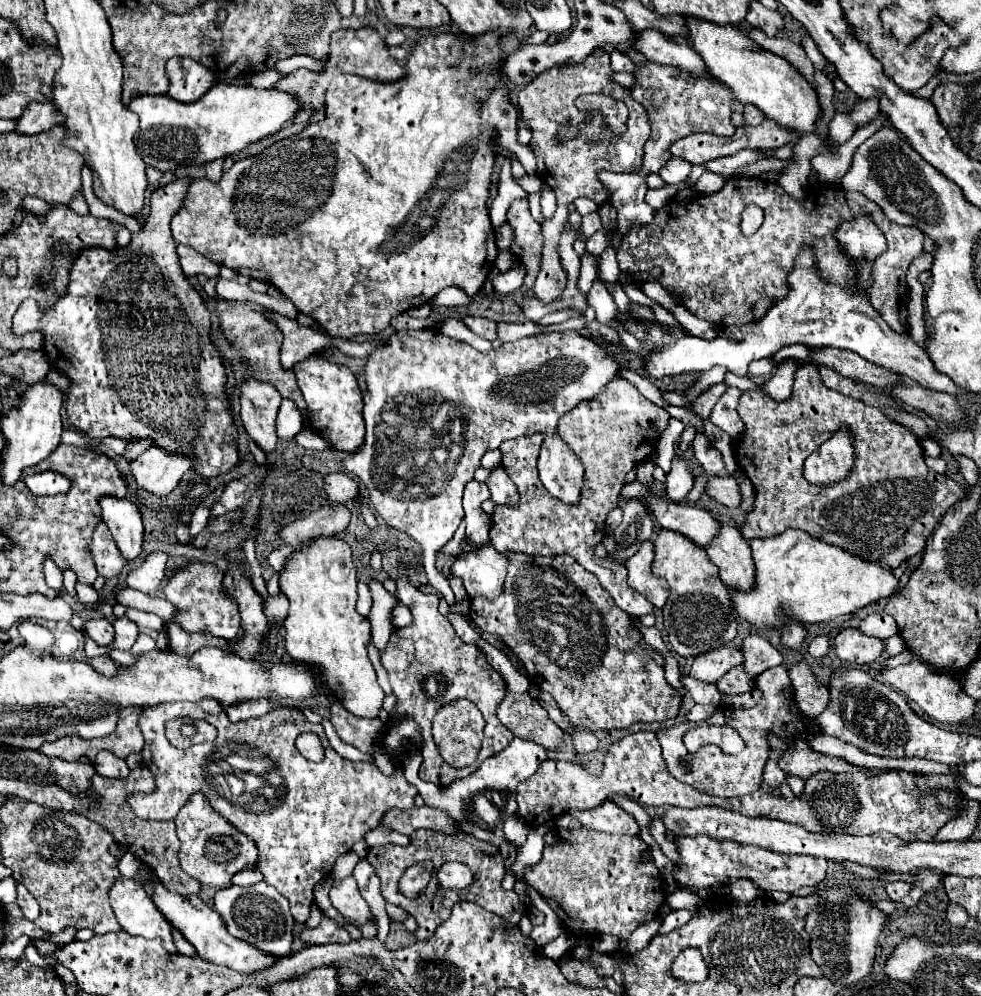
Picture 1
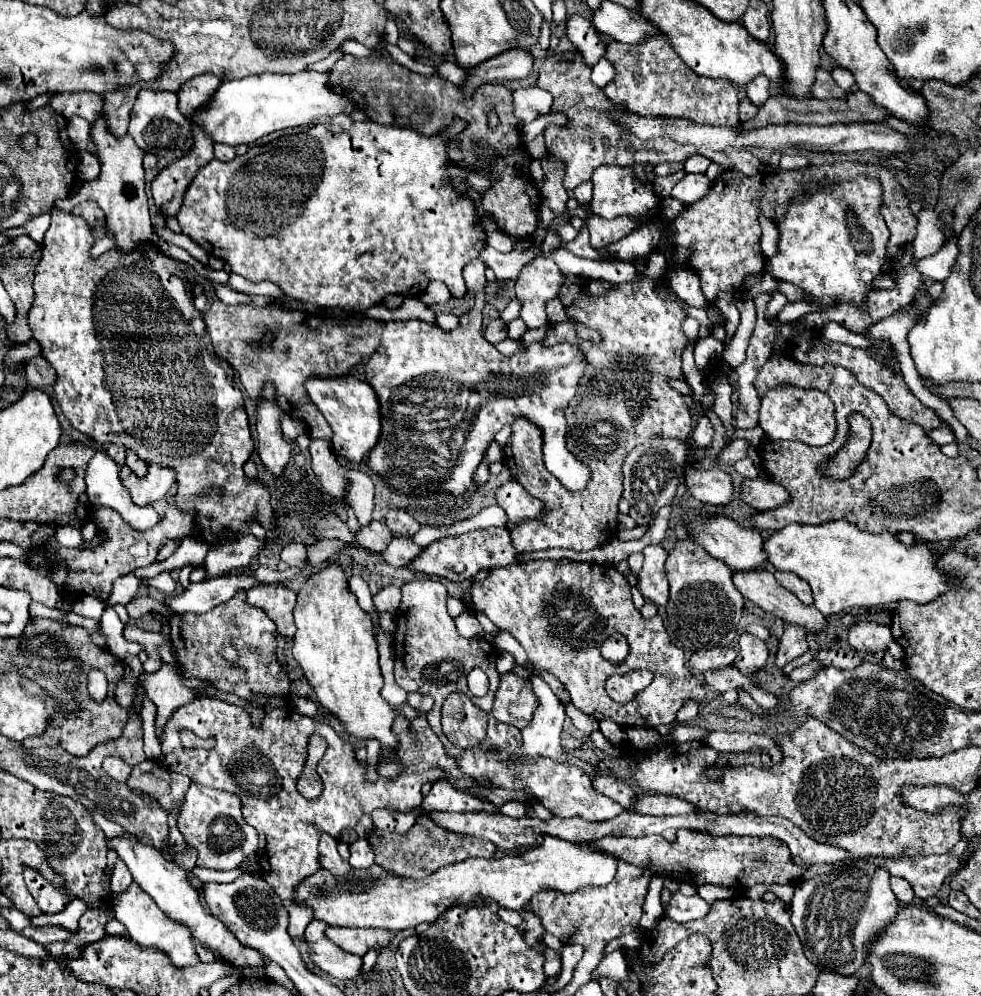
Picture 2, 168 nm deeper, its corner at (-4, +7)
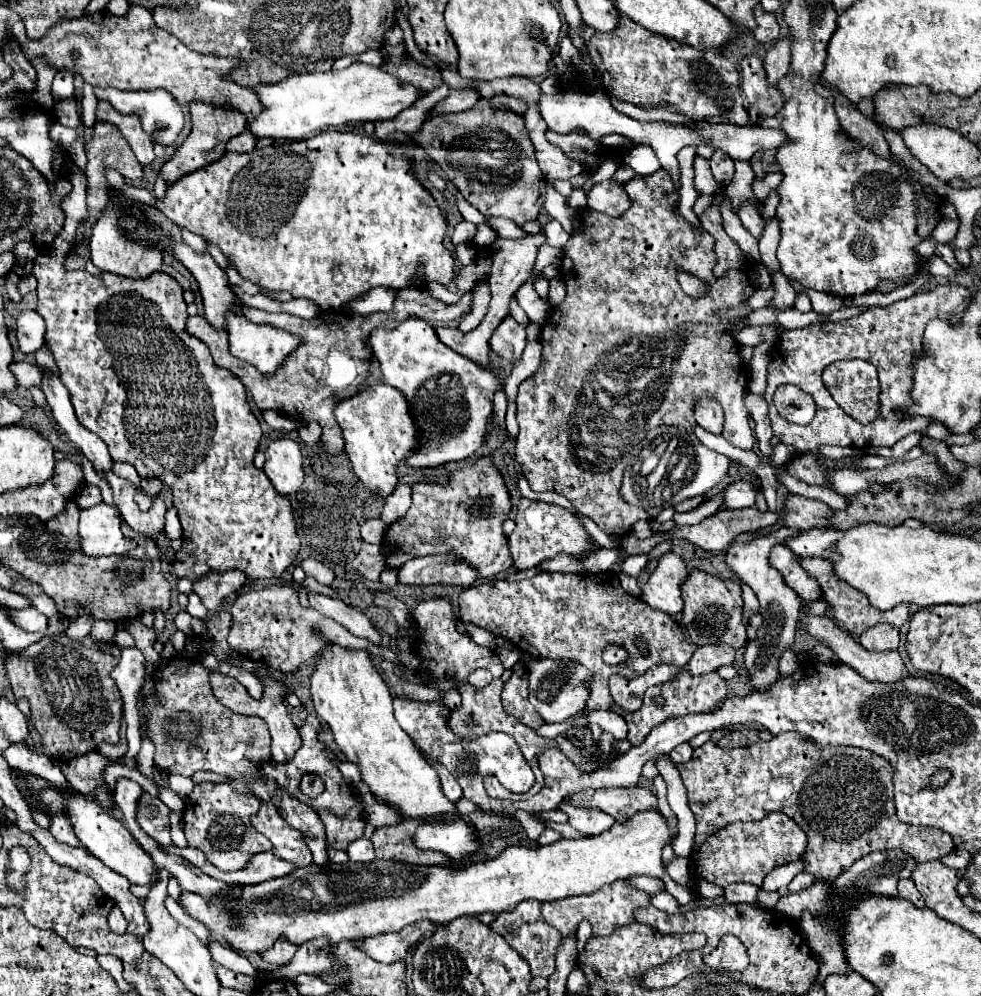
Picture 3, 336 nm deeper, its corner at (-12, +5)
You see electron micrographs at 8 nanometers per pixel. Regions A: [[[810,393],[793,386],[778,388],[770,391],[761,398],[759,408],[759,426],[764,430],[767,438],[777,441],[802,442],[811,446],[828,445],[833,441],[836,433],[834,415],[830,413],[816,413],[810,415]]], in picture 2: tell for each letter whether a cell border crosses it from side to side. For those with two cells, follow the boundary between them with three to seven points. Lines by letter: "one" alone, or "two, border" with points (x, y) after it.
A: one

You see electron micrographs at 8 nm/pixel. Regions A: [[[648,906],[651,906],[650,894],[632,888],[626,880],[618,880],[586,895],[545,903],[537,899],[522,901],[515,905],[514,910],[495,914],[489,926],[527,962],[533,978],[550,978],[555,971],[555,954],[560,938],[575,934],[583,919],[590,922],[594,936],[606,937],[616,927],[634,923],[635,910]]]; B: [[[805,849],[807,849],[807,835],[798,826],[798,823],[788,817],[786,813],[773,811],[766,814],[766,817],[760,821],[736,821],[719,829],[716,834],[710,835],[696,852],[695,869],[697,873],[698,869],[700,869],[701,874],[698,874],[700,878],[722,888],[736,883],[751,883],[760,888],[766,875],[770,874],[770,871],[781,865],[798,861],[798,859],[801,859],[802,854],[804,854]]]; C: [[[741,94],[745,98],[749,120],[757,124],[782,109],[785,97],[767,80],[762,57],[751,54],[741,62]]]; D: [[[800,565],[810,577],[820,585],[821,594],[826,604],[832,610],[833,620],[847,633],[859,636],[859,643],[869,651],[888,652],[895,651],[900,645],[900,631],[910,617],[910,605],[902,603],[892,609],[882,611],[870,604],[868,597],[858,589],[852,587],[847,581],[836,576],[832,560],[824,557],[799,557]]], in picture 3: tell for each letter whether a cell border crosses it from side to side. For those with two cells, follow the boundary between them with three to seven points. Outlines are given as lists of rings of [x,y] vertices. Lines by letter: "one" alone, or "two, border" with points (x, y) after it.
A: two, border (542, 903), (540, 907), (542, 916), (562, 936)
B: one
C: one
D: two, border (897, 628), (890, 624), (878, 623), (868, 628), (859, 636)

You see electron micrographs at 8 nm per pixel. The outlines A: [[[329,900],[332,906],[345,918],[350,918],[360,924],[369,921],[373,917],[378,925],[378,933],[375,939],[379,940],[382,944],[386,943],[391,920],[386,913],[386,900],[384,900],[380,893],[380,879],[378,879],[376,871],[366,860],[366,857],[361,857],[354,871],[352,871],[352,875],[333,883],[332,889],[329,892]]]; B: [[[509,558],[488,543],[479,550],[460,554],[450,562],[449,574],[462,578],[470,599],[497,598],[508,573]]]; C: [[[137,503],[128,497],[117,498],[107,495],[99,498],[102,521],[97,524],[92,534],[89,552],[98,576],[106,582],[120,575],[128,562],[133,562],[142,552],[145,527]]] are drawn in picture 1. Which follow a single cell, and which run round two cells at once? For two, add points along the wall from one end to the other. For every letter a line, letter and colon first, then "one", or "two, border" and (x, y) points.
A: two, border (352, 874), (359, 892), (373, 916)
B: one
C: two, border (102, 521), (109, 530), (118, 551), (129, 561)

